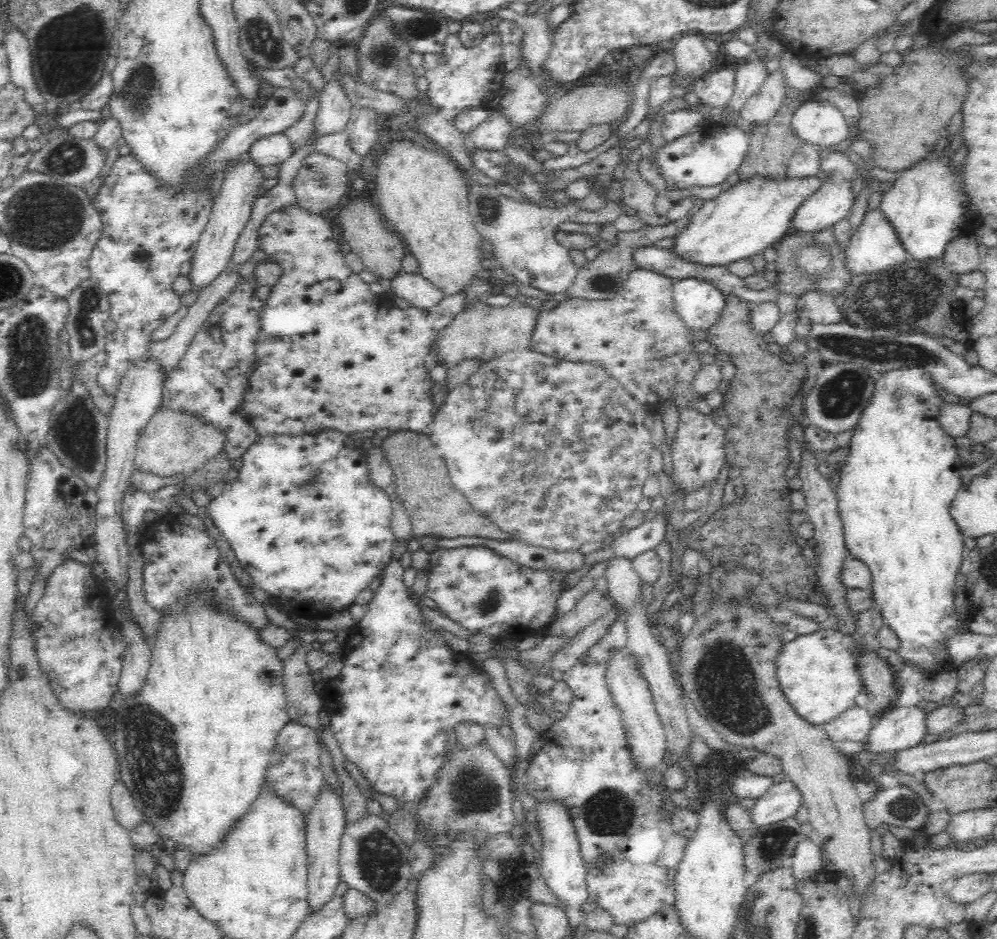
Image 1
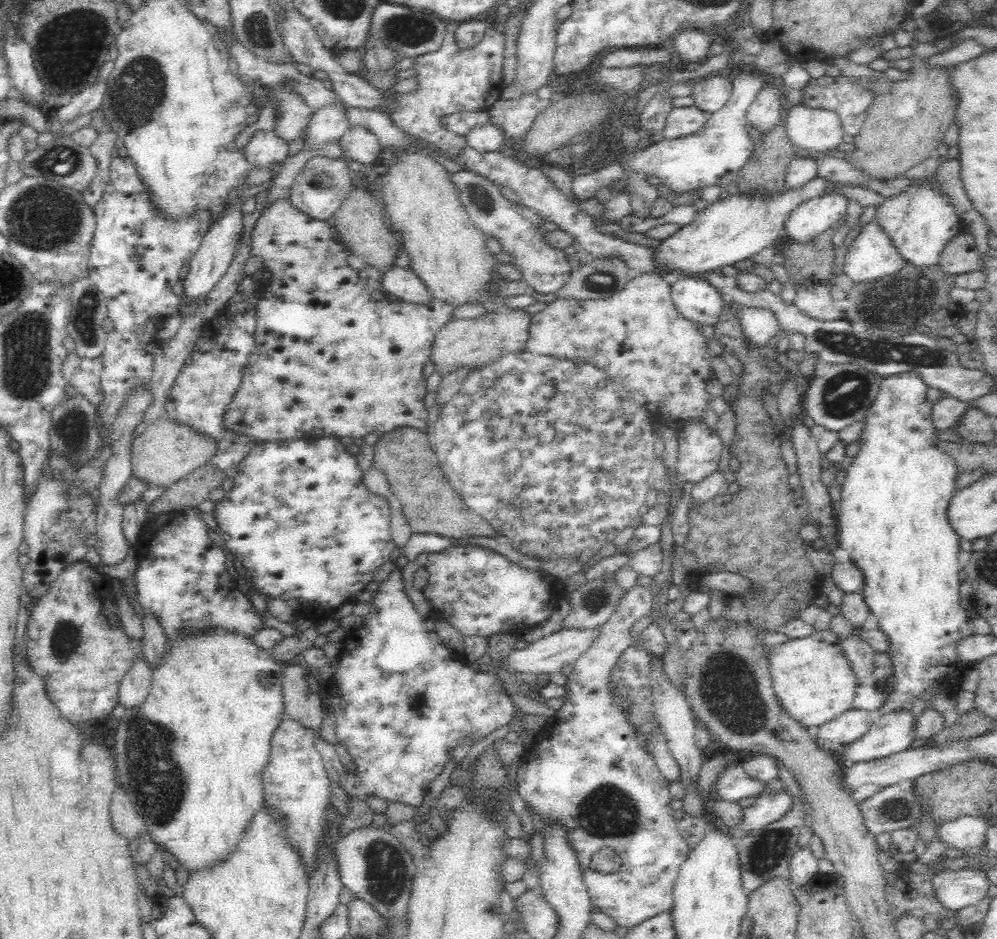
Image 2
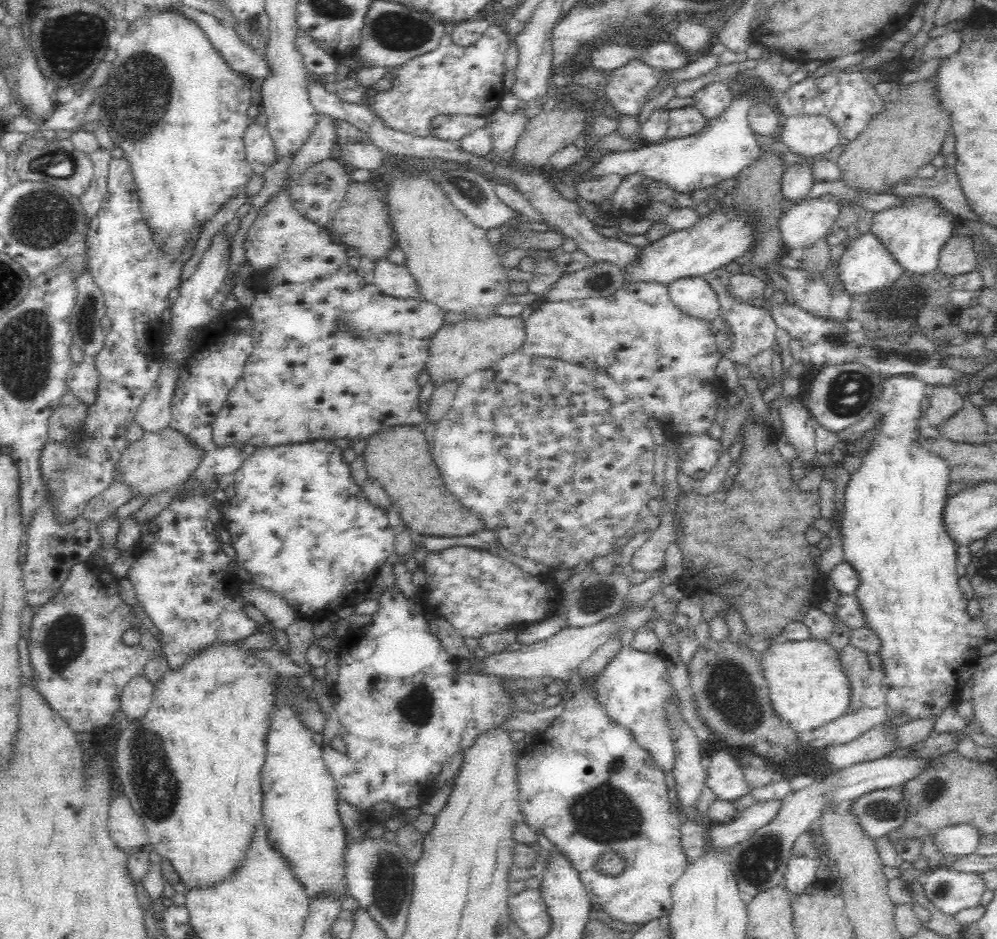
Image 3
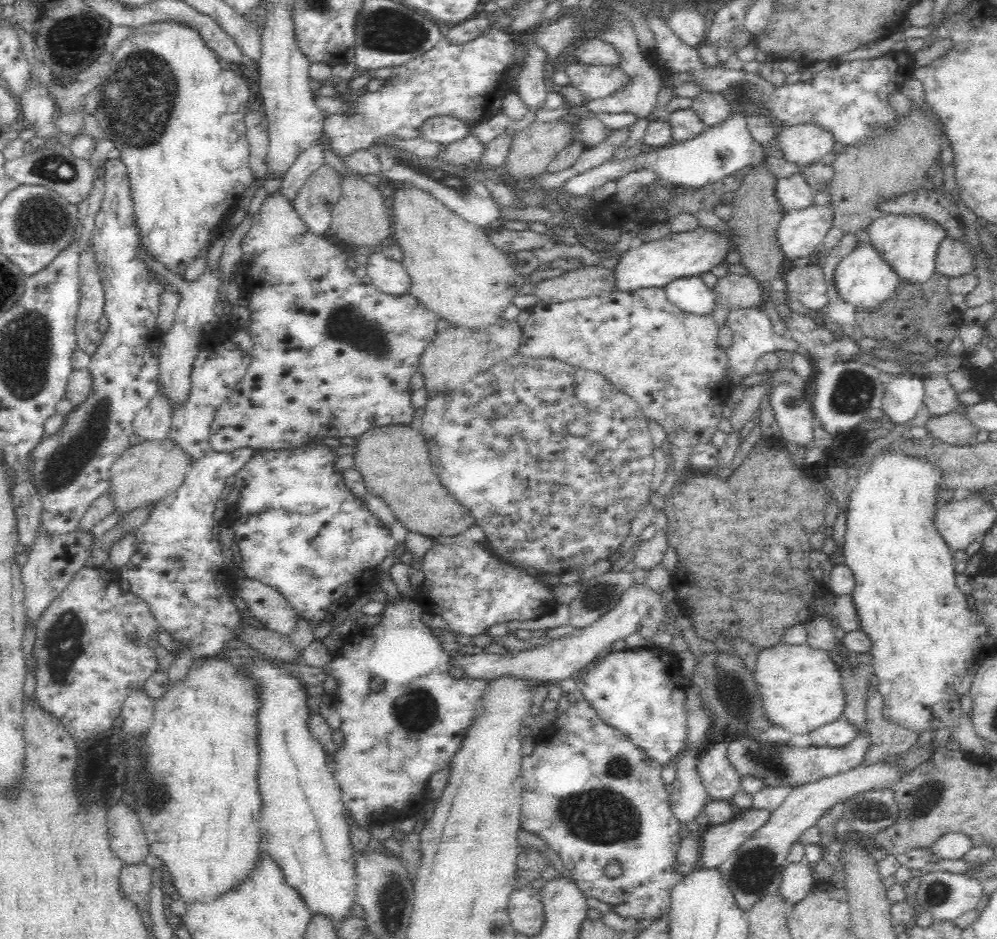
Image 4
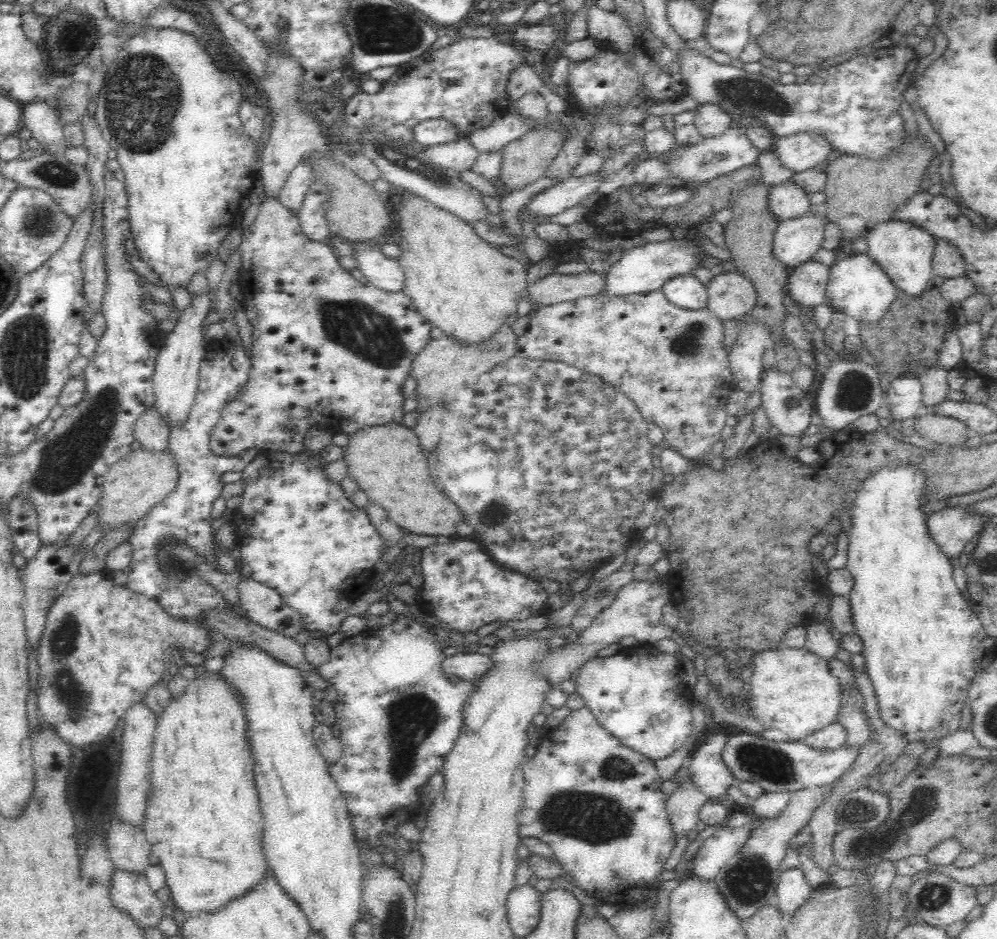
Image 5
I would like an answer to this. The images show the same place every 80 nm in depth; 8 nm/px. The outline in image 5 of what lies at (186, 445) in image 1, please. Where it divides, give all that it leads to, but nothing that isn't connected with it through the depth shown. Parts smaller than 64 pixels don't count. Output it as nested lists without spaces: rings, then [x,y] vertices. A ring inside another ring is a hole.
[[[130,450],[122,460],[116,461],[105,477],[105,491],[98,506],[103,506],[101,522],[106,530],[118,525],[139,522],[156,505],[162,502],[179,482],[177,456],[166,450]]]

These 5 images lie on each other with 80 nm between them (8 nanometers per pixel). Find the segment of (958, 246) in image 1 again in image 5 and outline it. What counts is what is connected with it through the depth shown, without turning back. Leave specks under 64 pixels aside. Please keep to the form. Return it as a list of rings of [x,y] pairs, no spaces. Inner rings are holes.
[[[937,239],[932,266],[935,275],[947,278],[966,276],[966,257],[946,239]]]

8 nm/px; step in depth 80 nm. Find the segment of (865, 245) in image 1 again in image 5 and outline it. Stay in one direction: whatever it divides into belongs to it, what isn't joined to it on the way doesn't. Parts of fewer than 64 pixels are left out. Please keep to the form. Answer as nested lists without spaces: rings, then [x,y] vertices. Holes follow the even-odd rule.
[[[868,252],[848,255],[829,268],[827,301],[835,310],[852,316],[859,325],[862,322],[876,322],[888,310],[897,291],[898,287],[892,277]]]

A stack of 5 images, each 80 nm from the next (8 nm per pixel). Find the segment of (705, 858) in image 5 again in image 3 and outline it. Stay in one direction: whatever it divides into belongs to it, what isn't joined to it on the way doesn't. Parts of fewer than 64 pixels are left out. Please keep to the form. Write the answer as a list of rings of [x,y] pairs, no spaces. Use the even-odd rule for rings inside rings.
[[[784,799],[754,801],[750,806],[738,807],[738,816],[728,823],[713,824],[712,830],[708,832],[707,843],[714,845],[732,845],[750,838],[759,828],[772,822],[780,808],[784,804]]]

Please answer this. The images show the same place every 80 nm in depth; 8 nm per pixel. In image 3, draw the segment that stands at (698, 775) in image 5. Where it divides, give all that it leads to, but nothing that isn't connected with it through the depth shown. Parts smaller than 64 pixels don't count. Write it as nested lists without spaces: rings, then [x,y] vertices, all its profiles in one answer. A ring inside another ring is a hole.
[[[730,749],[718,750],[715,754],[709,757],[706,761],[705,768],[705,784],[711,789],[718,799],[720,800],[736,800],[742,798],[746,794],[752,792],[752,787],[746,783],[744,778],[743,768],[738,764],[734,756],[729,754]]]

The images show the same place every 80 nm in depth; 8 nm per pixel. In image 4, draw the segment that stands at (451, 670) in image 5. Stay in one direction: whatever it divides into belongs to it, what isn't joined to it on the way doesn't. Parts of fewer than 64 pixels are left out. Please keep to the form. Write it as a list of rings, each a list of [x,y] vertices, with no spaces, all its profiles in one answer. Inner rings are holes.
[[[633,584],[629,590],[624,592],[622,600],[616,608],[608,610],[604,616],[598,618],[590,626],[575,628],[570,634],[548,638],[547,644],[514,651],[514,654],[490,654],[486,651],[474,655],[458,654],[451,656],[450,666],[460,666],[464,670],[464,676],[491,681],[494,678],[502,678],[502,676],[513,676],[540,683],[559,682],[585,668],[603,648],[609,647],[612,642],[634,633],[640,633],[643,637],[654,638],[657,636],[664,630],[665,605],[666,601],[663,600],[661,594],[652,593],[652,591],[644,588],[644,584]]]

